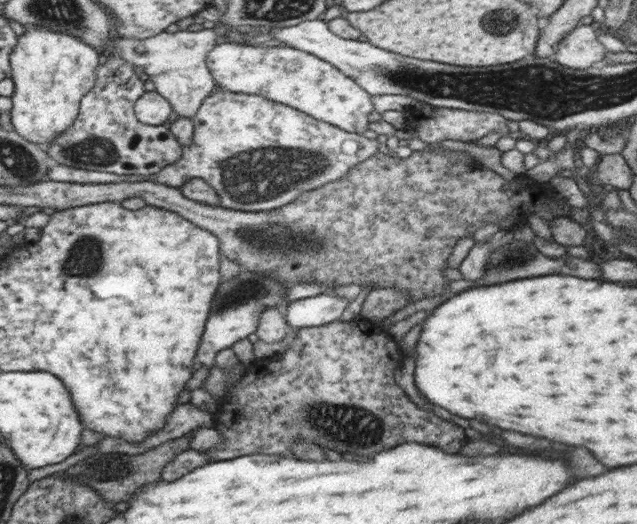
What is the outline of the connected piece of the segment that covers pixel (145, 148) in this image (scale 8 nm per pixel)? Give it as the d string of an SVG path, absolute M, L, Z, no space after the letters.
M103 55L103 68L99 68L99 84L95 83L87 96L83 99L83 116L75 120L75 128L71 132L63 132L57 135L55 142L48 147L48 153L53 163L65 166L81 168L90 171L101 171L119 175L154 175L181 156L179 140L169 128L163 125L151 126L137 120L133 105L135 101L147 92L147 77L139 74L139 68L135 64L125 61L118 55Z

